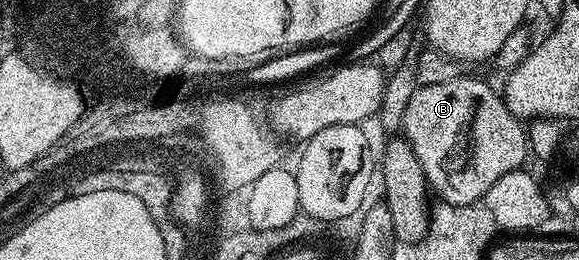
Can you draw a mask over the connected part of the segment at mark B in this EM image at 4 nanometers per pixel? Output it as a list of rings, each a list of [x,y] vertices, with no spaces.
[[[460,75],[441,84],[419,86],[407,104],[402,124],[404,139],[415,150],[430,189],[442,203],[459,207],[480,203],[503,174],[518,171],[530,151],[527,128],[507,110],[502,95],[485,81]]]

